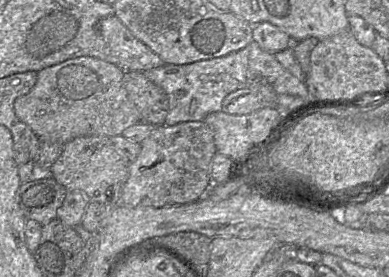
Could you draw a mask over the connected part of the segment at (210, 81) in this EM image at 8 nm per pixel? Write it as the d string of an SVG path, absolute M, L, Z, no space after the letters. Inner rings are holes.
M249 46L222 57L183 65L164 64L143 73L168 96L169 112L163 125L204 121L208 114L222 111L222 103L228 94L248 86Z

